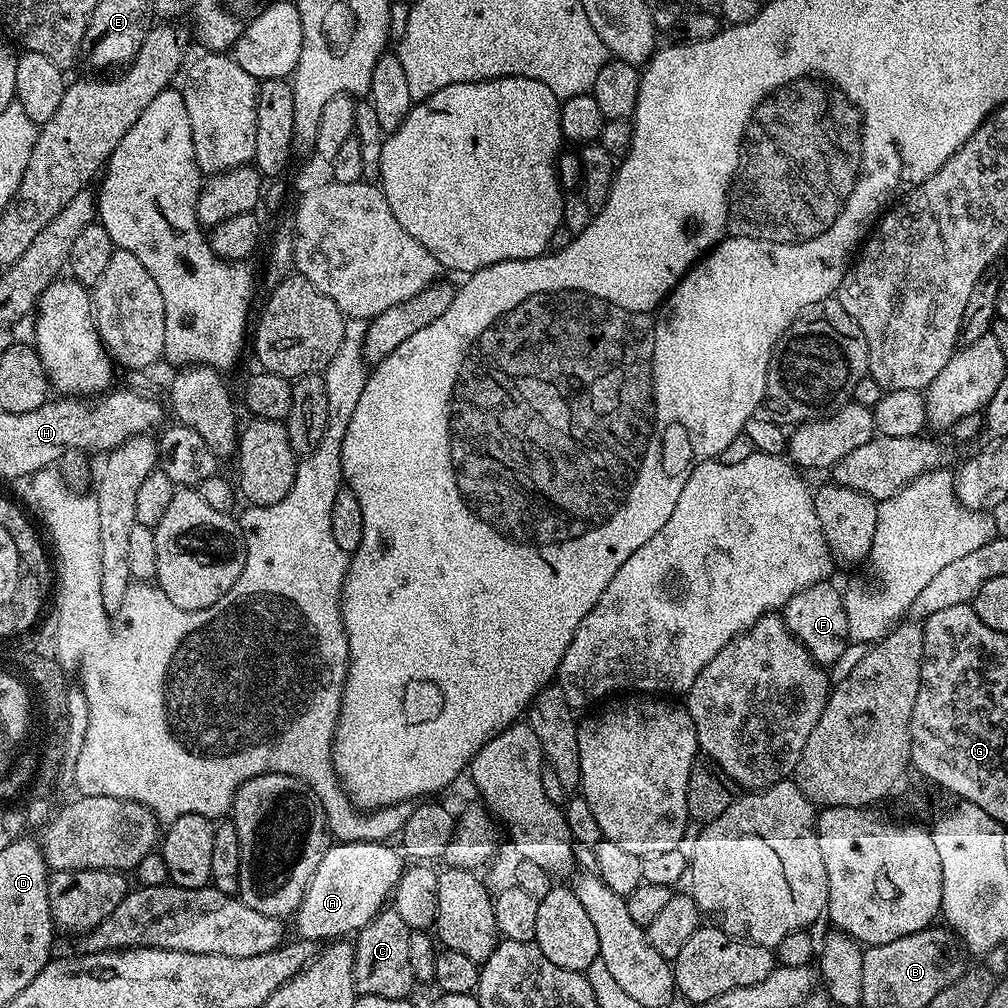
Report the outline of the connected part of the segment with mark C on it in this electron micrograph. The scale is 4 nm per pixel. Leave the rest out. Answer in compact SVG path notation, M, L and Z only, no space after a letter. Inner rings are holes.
M395 910L378 913L365 928L355 933L354 947L354 982L359 995L399 1000L413 995L412 987L417 987L418 981L410 970L410 930Z

